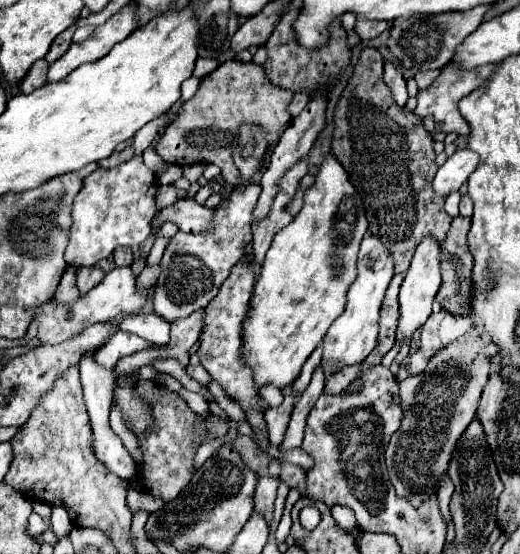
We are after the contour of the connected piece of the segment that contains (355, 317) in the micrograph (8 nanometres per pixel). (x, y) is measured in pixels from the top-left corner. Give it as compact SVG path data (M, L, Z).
M366 233L362 239L362 245L360 245L360 255L358 255L358 277L348 289L346 309L330 325L330 329L322 341L322 345L324 345L322 359L324 361L328 361L334 367L362 363L366 359L366 355L376 347L380 307L382 307L382 299L386 295L386 289L388 289L392 277L394 277L392 255L386 251L386 247L380 243L380 239Z

